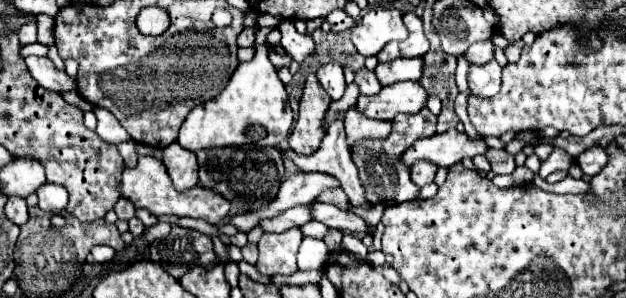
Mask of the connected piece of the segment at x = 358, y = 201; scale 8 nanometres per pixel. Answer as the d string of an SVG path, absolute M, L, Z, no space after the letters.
M342 114L328 124L328 134L322 140L322 146L312 156L290 154L290 158L296 162L296 166L302 172L324 172L334 176L340 182L352 206L372 206L370 202L364 202L364 186L360 184L358 170L352 162L352 156L346 144Z

